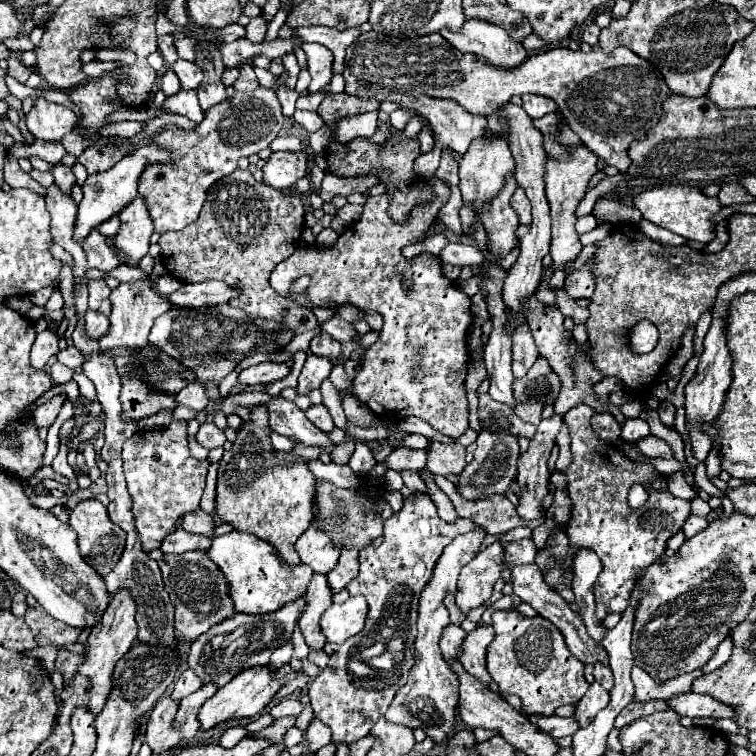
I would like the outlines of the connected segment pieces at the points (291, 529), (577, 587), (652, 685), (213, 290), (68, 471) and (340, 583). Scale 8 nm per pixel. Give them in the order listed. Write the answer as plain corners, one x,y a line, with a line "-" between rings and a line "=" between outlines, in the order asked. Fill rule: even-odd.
253,406
251,418
253,422
243,424
231,450
219,460
215,516
221,522
231,524
233,530
269,542
287,564
295,566
299,564
295,540
311,526
315,514
315,476
306,463
283,463
271,452
267,408
=
579,550
573,560
573,592
575,604
579,606
579,614
587,626
589,636
599,644
605,636
607,628
595,616
595,598
593,598
593,582
601,572
601,560
591,550
=
633,666
631,671
631,679
635,684
635,700
665,700
665,698
671,698
673,694
679,694
679,692
687,692
691,690
691,684
695,678
701,678
705,672
703,670
695,670
691,674
683,674
683,676
677,676
675,680
667,680
665,684
657,684
643,668
639,666
=
207,280
199,284
183,284
181,290
167,296
167,300
181,308
201,308
201,306
227,304
237,294
239,294
239,288
231,288
219,280
=
61,440
59,454
57,454
57,456
55,456
55,460
53,460
53,470
55,470
57,474
61,474
61,476
69,478
69,480
75,480
75,472
73,472
73,468
71,468
71,466
69,466
69,462
67,462
69,442
71,442
71,440
=
343,550
335,570
331,570
327,574
327,582
329,582
331,592
337,594
341,588
345,588
357,576
357,568
359,568
357,550

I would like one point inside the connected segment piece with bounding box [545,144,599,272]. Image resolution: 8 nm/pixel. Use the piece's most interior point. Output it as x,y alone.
566,181

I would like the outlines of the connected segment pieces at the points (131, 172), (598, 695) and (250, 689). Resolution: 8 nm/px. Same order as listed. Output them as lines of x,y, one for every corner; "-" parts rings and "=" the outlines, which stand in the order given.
141,144
137,146
129,156
121,158
113,168
109,168
107,172
99,172
99,174
89,174
83,188
83,200
77,206
77,220
75,220
75,242
83,242
89,232
99,226
101,222
109,220
111,216
117,216
119,212
125,210
125,206
137,198
137,186
139,186
139,176
143,172
143,168
149,162
171,162
171,154
167,150
161,150
153,144
=
593,682
589,686
589,690
585,692
585,696
577,702
577,708
575,708
575,718
579,720
581,728
585,728
587,724
591,724
591,720
597,716
597,712
601,708
607,708
611,696
607,690
601,688
599,682
=
259,666
259,668
249,668
245,672
239,672
231,682
227,682
223,688
219,688
199,710
199,716
197,720
201,722
199,726
199,732
205,732
205,730
211,730
215,726
221,726
229,720
241,720
241,718
255,718
259,716
267,704
271,702
271,698
275,696
275,692
291,682
293,678
297,678
301,672
291,672
283,678
275,678
275,672
277,670
269,670
267,666

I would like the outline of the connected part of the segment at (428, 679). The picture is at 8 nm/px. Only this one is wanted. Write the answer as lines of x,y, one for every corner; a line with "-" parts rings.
477,526
475,532
459,534
443,550
443,556
439,558
439,562
433,570
433,578
429,580
429,584
423,590
421,600
419,600
419,620
417,620
419,636
415,640
415,664
409,672
407,684
397,692
393,704
385,712
385,718
389,722
403,724
403,726
409,726
413,730
421,728
435,744
445,742
453,736
453,732
455,732
455,714
457,714
457,706
459,706
459,680
451,672
447,662
443,660
441,650
439,650
441,632
449,624
449,612
443,606
443,598
445,598
447,592
453,592
453,594
457,592
459,572
467,562
471,562
475,558
475,552
481,546
481,540
485,538
485,534
487,532

